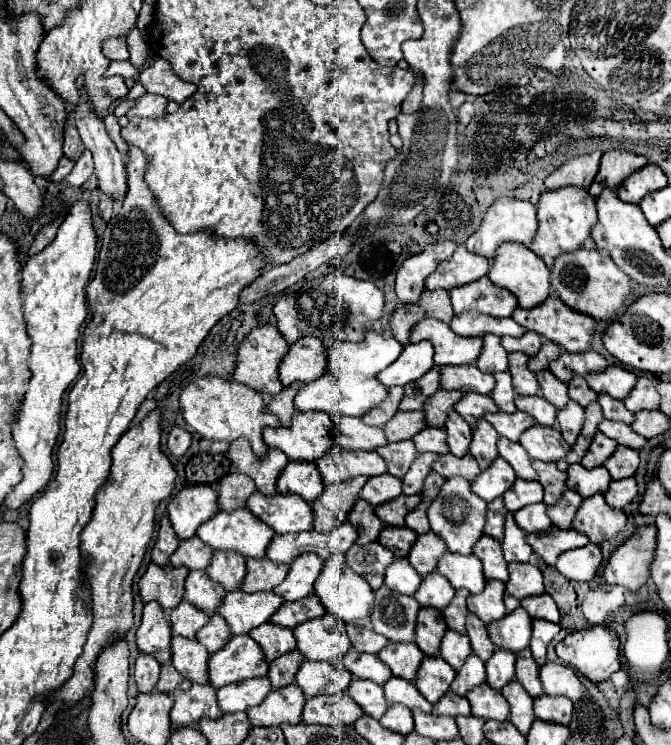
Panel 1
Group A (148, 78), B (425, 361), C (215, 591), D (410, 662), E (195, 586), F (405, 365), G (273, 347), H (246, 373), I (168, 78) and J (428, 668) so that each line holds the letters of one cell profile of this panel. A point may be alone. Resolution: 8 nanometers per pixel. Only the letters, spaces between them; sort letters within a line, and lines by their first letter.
A I
B F
C E
D
G H
J

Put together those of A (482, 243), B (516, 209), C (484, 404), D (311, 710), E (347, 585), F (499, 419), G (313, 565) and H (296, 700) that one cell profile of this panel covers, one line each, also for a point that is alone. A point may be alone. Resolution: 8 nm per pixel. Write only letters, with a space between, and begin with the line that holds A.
A B
C
D
E
F
G
H

